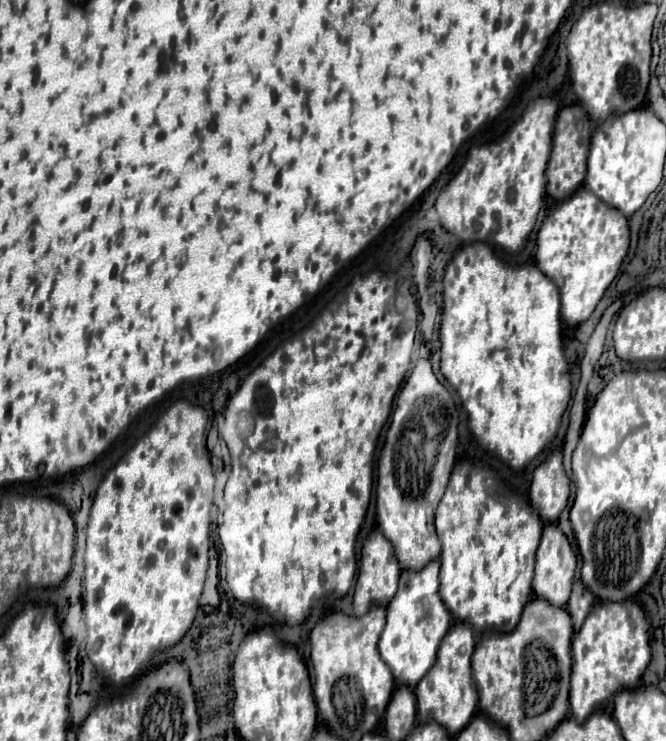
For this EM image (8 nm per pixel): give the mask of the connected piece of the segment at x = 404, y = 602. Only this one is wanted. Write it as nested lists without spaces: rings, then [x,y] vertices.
[[[432,560],[424,570],[414,572],[406,570],[400,576],[398,592],[392,602],[386,606],[388,620],[380,636],[380,656],[390,666],[398,686],[416,688],[420,678],[436,664],[436,654],[442,638],[452,626],[452,616],[438,596],[438,560]]]

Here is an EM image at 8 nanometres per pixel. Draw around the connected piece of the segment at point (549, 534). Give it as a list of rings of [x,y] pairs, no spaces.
[[[554,524],[552,526],[544,526],[542,540],[540,540],[540,546],[538,546],[538,552],[536,552],[536,568],[534,568],[534,580],[532,580],[534,596],[546,600],[552,606],[566,608],[570,592],[572,592],[576,564],[578,564],[576,554],[572,552],[572,546],[566,540],[564,532],[558,526],[554,526]]]

